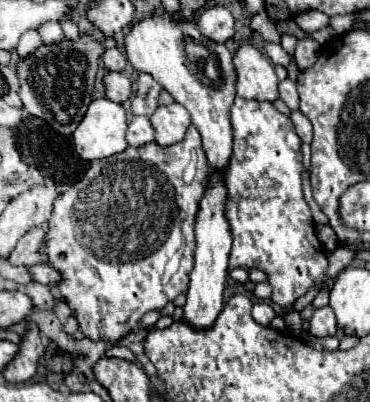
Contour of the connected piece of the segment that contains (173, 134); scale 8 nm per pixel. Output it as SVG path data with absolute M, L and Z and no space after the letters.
M179 103L159 105L157 111L151 115L155 127L155 143L159 145L173 145L185 137L187 127L191 125L191 117L185 107Z

